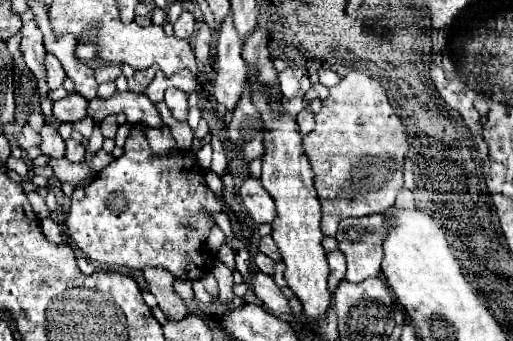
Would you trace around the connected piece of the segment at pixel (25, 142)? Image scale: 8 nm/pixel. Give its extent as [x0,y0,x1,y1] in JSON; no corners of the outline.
[18,125,40,149]

